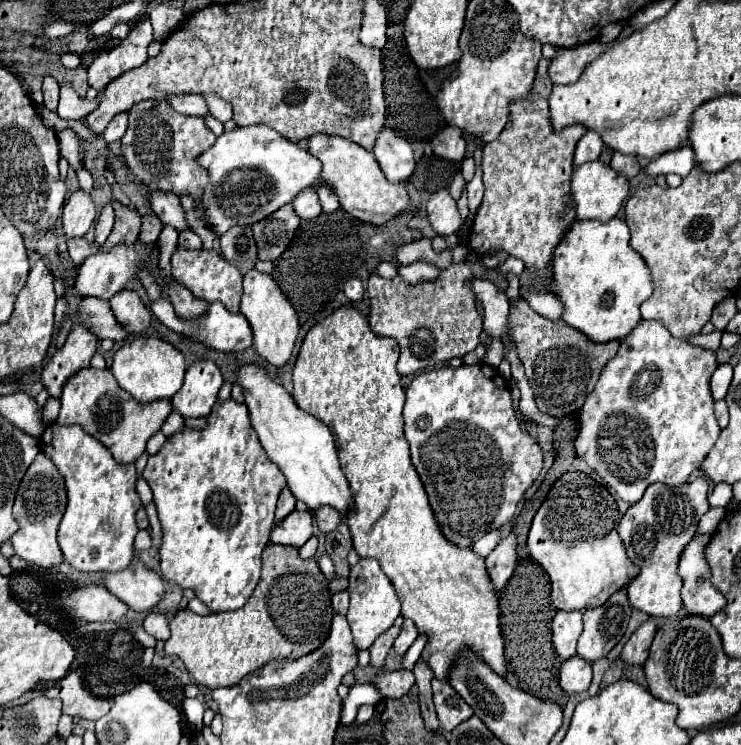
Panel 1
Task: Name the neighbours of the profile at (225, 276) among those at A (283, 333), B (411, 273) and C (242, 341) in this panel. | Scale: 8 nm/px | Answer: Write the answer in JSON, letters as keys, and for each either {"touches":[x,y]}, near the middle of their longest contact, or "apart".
{"A":{"touches":[242,293]},"B":"apart","C":{"touches":[225,306]}}

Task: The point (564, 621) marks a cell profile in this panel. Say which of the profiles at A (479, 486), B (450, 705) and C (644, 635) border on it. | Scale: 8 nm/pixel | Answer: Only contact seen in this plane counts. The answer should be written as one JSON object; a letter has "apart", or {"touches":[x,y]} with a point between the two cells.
{"A":"apart","B":"apart","C":"apart"}

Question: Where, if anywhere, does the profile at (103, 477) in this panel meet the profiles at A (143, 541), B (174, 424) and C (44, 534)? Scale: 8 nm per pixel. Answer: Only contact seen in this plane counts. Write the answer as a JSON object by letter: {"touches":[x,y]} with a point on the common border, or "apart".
{"A":{"touches":[133,543]},"B":"apart","C":{"touches":[66,501]}}

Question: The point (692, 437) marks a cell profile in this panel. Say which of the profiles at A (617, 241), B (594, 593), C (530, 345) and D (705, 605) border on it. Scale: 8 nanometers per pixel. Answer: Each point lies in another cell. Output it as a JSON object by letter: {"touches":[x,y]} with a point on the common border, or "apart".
{"A":{"touches":[631,330]},"B":{"touches":[609,489]},"C":{"touches":[599,376]},"D":"apart"}

